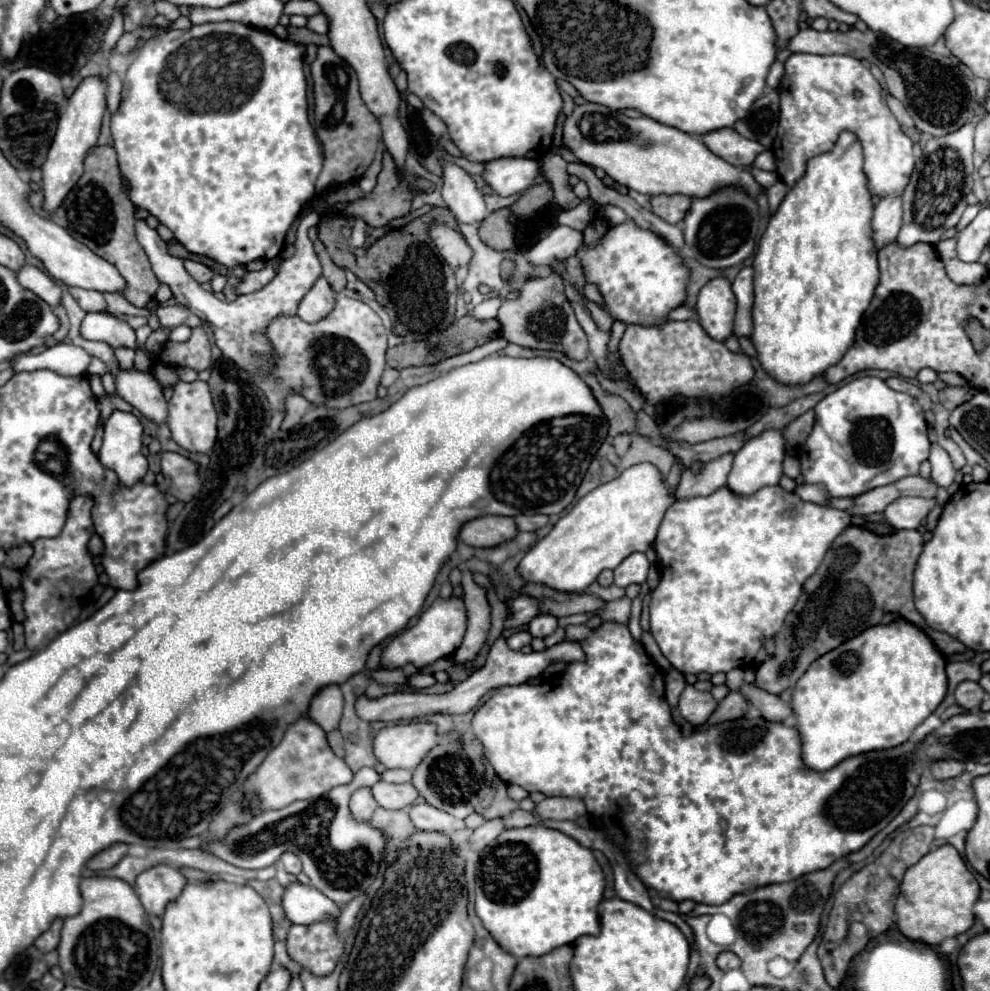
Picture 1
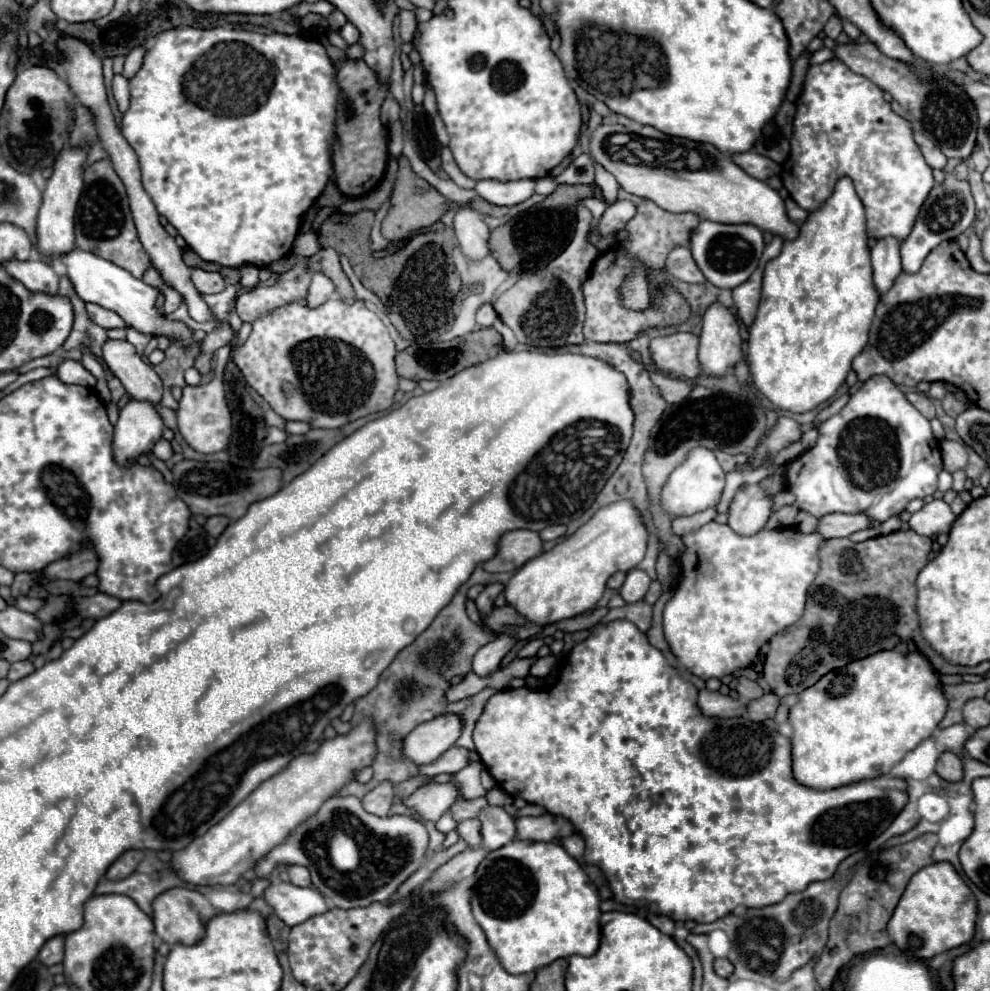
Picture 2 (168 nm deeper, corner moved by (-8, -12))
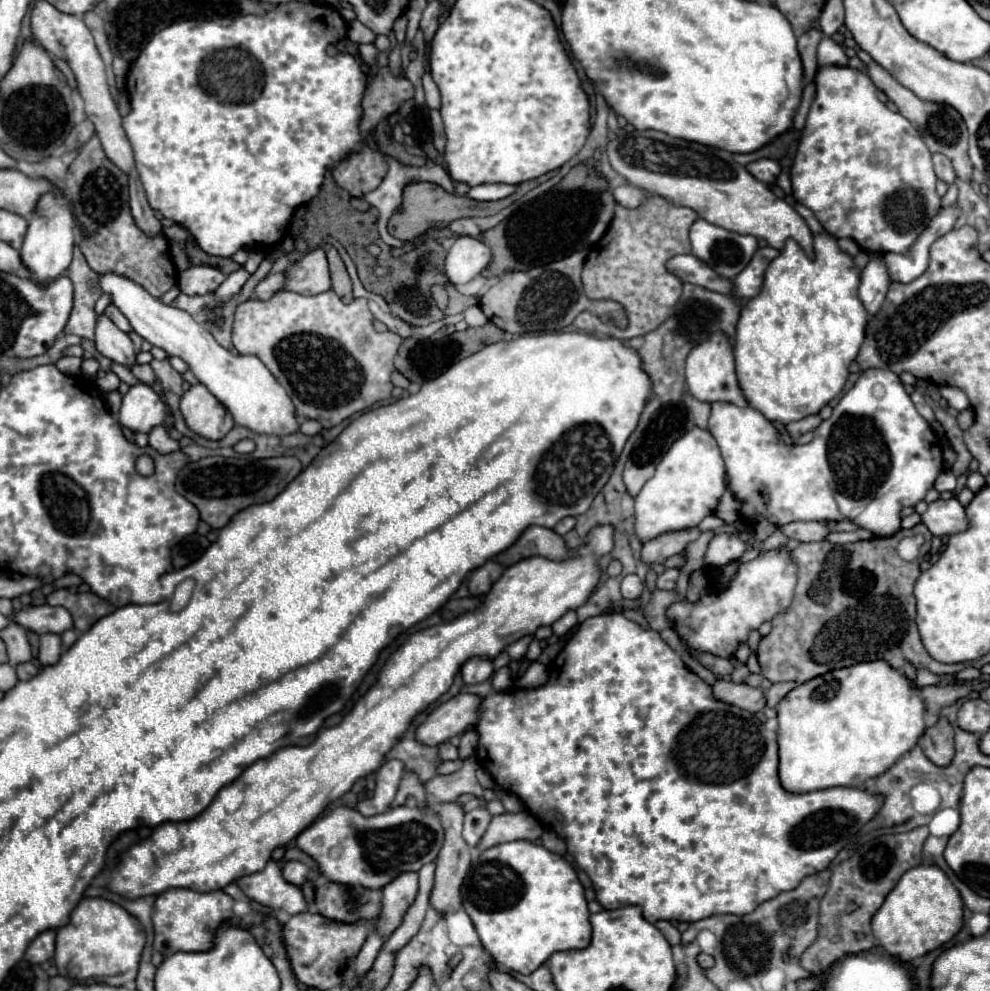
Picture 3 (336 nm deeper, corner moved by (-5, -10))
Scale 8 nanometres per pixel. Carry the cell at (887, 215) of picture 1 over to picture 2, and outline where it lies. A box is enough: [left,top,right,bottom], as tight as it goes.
[871,236,901,294]

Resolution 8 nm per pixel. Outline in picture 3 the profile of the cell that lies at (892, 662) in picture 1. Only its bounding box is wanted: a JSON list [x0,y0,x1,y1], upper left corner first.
[776,660,924,794]

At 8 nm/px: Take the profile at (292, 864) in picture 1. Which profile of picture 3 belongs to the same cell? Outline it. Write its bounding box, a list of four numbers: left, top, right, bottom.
[282,860,310,886]

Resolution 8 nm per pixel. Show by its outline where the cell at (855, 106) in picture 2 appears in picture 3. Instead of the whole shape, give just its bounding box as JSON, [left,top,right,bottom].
[792,66,942,254]

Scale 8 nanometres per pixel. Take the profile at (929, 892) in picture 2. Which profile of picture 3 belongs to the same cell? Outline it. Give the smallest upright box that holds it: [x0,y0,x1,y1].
[872,864,962,962]

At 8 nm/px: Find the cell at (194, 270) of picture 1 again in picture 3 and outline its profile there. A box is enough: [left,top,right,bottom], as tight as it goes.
[178,266,224,294]

